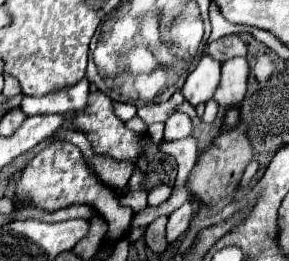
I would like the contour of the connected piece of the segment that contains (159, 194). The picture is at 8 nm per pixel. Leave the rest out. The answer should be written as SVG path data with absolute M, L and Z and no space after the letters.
M161 184L158 187L154 188L151 191L151 199L149 199L149 201L151 201L151 206L158 206L163 201L166 201L171 195L172 191L173 188L165 184Z

